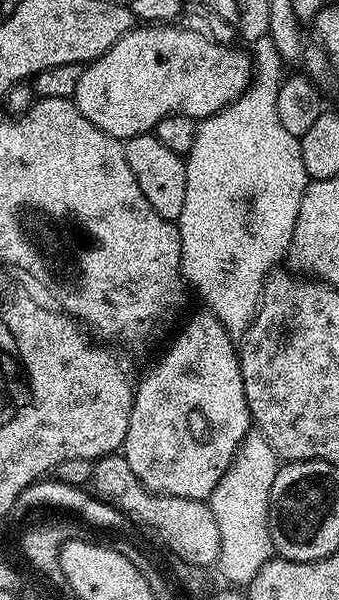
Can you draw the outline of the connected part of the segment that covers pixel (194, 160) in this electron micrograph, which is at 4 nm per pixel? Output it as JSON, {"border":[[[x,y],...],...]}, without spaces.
{"border":[[[263,36],[254,41],[253,48],[253,82],[248,84],[247,89],[242,92],[229,106],[225,106],[217,114],[208,116],[198,121],[199,129],[197,138],[193,142],[193,150],[187,153],[185,163],[187,165],[187,181],[185,182],[185,206],[181,209],[181,214],[177,221],[179,230],[179,241],[181,242],[181,270],[184,281],[188,285],[195,287],[195,292],[204,300],[206,307],[225,326],[225,330],[232,338],[242,337],[247,327],[251,325],[251,319],[255,316],[255,311],[259,309],[259,299],[263,293],[263,284],[267,281],[268,272],[276,267],[275,264],[280,259],[286,257],[287,249],[291,246],[293,230],[297,222],[297,214],[301,210],[301,198],[305,194],[309,183],[309,177],[305,170],[305,162],[301,162],[301,146],[299,137],[289,134],[285,127],[281,126],[277,116],[277,94],[280,84],[285,79],[285,62],[281,54],[277,54],[277,46],[273,46],[271,36]]]}

